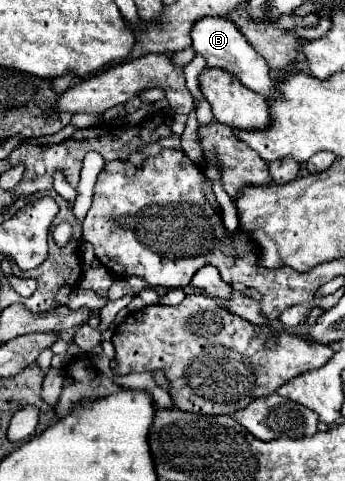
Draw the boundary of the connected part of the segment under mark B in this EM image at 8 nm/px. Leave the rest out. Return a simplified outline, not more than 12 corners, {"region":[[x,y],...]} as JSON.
{"region":[[203,17],[191,31],[207,67],[277,99],[267,61],[239,27]]}

